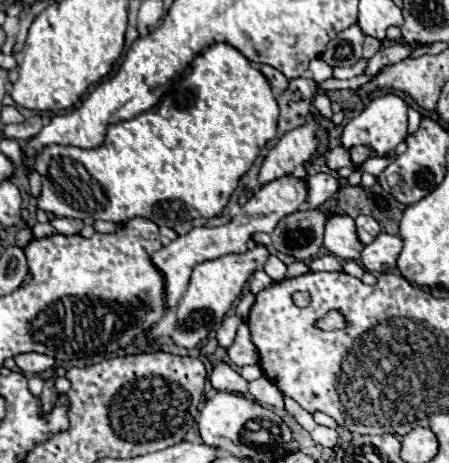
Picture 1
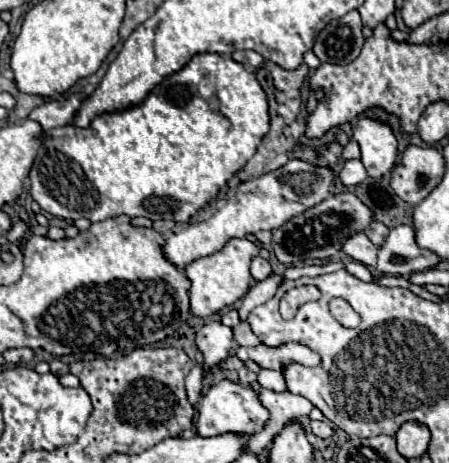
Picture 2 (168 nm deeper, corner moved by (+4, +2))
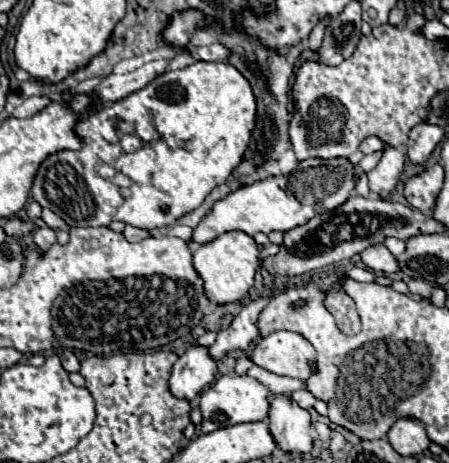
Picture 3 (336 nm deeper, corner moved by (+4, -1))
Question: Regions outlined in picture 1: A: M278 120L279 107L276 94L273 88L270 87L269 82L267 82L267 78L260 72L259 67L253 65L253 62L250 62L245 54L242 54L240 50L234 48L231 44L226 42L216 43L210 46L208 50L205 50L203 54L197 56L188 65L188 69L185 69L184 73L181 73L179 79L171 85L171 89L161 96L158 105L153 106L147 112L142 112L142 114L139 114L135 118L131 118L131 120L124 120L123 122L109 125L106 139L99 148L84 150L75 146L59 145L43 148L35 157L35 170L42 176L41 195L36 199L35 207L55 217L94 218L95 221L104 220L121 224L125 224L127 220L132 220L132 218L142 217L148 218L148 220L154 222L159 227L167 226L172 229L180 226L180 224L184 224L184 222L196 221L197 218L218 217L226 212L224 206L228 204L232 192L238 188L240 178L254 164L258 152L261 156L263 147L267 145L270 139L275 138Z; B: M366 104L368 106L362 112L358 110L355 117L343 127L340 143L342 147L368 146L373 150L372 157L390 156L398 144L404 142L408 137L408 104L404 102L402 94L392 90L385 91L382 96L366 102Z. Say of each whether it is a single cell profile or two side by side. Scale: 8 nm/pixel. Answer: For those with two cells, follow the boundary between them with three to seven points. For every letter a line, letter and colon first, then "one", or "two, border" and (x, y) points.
A: one
B: one

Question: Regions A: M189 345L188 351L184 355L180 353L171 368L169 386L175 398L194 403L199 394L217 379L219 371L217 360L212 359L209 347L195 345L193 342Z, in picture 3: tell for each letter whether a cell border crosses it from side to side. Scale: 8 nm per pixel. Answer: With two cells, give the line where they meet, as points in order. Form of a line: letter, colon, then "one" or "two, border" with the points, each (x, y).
A: one

